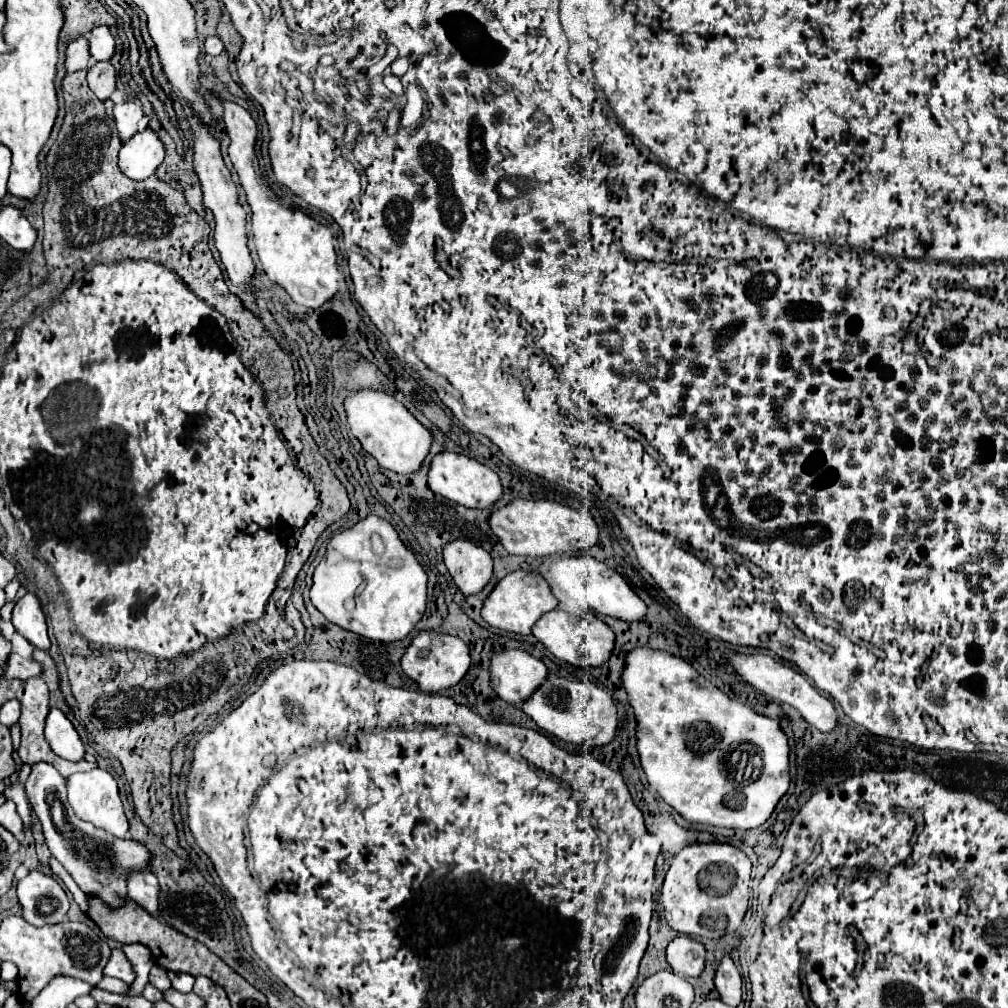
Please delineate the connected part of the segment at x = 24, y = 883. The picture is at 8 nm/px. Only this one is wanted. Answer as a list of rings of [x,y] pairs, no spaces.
[[[33,870],[17,882],[17,896],[23,906],[23,918],[33,926],[57,924],[65,920],[69,900],[65,890],[51,876]]]

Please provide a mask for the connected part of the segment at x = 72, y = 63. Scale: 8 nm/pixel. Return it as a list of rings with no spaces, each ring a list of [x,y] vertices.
[[[77,38],[73,40],[69,46],[67,46],[67,52],[65,52],[65,72],[67,74],[73,74],[77,70],[85,70],[89,64],[89,46],[87,46],[87,40],[85,38]]]

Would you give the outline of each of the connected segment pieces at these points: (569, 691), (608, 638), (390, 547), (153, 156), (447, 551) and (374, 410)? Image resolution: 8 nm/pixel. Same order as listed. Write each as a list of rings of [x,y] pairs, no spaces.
[[[549,676],[543,684],[521,704],[521,710],[533,718],[533,722],[547,730],[549,734],[557,736],[563,742],[571,744],[589,744],[601,746],[613,740],[617,728],[617,708],[613,704],[611,694],[597,688],[595,684],[573,682],[561,676]]]
[[[555,608],[553,612],[547,612],[545,616],[541,616],[541,620],[537,620],[537,624],[533,626],[533,636],[539,642],[543,642],[545,648],[551,654],[555,654],[559,660],[569,662],[571,666],[579,666],[579,668],[605,664],[615,646],[615,634],[605,622],[601,622],[599,618],[589,622],[585,618],[573,616],[559,608]]]
[[[367,514],[367,518],[359,520],[349,530],[343,530],[331,538],[327,554],[313,572],[311,602],[329,622],[345,630],[351,630],[369,640],[395,642],[405,638],[425,612],[427,574],[413,556],[413,552],[407,550],[407,546],[401,542],[395,528],[387,520],[375,514]]]
[[[145,130],[129,138],[119,150],[119,168],[131,180],[145,180],[155,174],[165,156],[165,148],[155,132]]]
[[[453,540],[443,548],[445,566],[463,594],[479,592],[493,574],[493,560],[469,540]]]
[[[361,388],[349,392],[343,404],[353,436],[361,442],[363,450],[377,458],[383,468],[397,474],[411,474],[419,470],[433,438],[429,430],[399,400],[395,400],[395,396],[371,388]]]

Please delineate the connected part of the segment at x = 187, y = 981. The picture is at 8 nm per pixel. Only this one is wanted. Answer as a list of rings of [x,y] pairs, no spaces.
[[[169,972],[169,980],[171,980],[171,986],[179,992],[191,992],[195,982],[195,978],[185,972]]]

